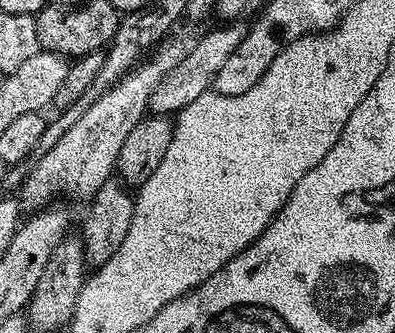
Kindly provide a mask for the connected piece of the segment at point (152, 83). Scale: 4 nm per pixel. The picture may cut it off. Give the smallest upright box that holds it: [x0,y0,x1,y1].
[20,39,184,210]

